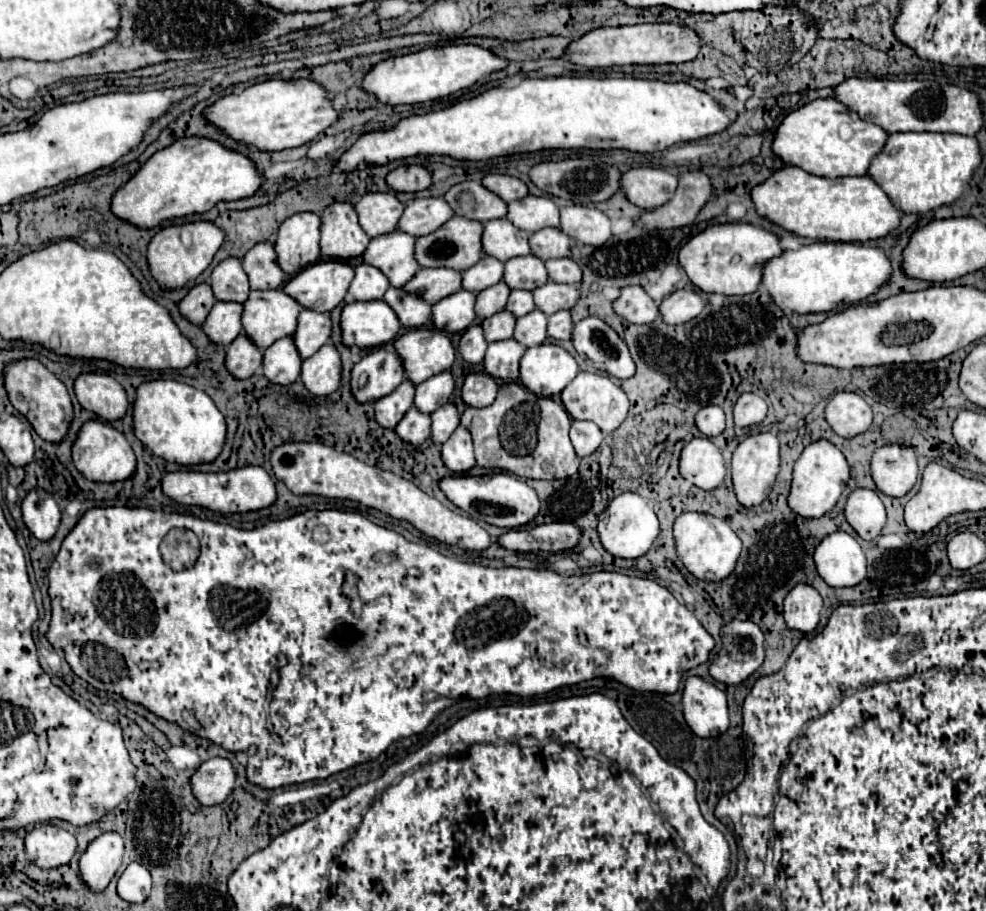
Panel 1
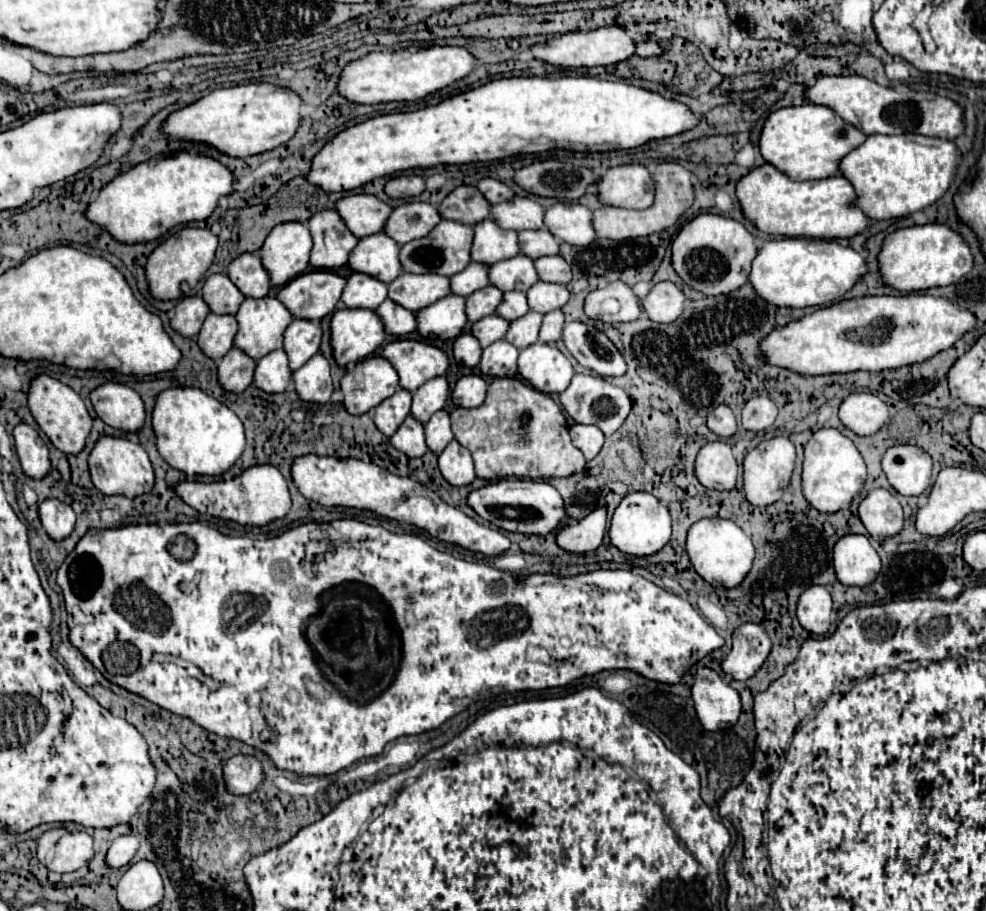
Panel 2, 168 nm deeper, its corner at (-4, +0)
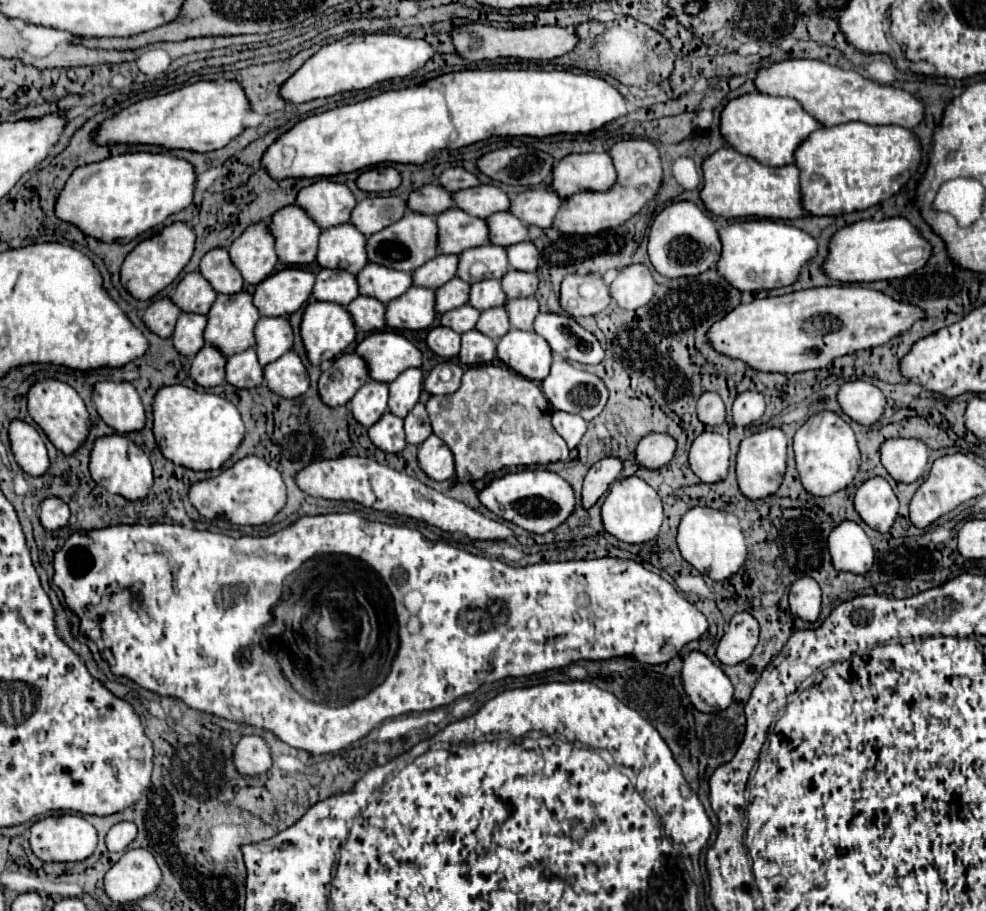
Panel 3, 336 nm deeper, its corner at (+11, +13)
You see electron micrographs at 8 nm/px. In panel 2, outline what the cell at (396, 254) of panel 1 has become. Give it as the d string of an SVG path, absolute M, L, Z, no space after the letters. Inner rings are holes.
M385 232L373 234L359 240L349 256L349 266L353 272L363 272L391 284L403 272L399 250L401 246Z

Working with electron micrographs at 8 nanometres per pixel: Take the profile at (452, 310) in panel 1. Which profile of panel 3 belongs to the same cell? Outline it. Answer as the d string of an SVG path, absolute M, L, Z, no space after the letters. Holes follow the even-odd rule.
M412 287L404 297L388 303L386 323L392 329L426 329L432 325L436 315L434 291L426 287Z

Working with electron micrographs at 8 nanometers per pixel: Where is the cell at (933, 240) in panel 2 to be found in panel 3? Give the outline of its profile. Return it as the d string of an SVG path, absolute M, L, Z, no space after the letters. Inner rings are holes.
M892 217L882 221L856 221L832 235L822 271L826 277L840 283L872 283L906 277L908 273L926 265L930 255L930 243L920 237L920 233L910 225L908 219Z

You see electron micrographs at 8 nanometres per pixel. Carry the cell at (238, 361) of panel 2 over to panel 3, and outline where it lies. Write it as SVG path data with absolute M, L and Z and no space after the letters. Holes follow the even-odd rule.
M204 345L192 359L190 377L202 387L216 387L224 381L226 357L212 345Z

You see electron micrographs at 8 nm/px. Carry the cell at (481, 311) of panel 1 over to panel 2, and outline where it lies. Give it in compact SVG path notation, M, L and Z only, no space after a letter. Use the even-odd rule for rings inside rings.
M489 284L483 290L477 290L475 294L467 296L467 318L469 322L477 322L485 316L495 314L499 302L503 300L503 290L499 290L497 286Z

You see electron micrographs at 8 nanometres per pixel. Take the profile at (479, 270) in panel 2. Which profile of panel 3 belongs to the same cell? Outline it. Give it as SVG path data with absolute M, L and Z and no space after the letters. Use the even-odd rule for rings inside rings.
M440 255L420 265L420 269L412 273L412 281L416 281L416 287L438 289L456 277L456 269L458 269L456 255Z

